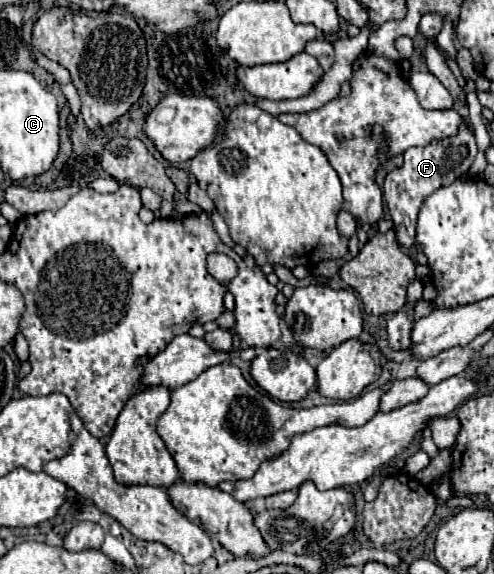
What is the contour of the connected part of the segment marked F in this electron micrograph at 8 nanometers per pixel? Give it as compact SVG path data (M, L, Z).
M462 123L460 133L446 145L440 147L440 143L428 143L426 147L410 147L404 151L404 163L402 167L392 169L384 179L384 199L388 205L388 211L392 215L396 239L402 247L414 247L416 243L416 219L420 205L428 195L432 195L438 187L454 183L462 173L466 173L476 157L476 139Z

